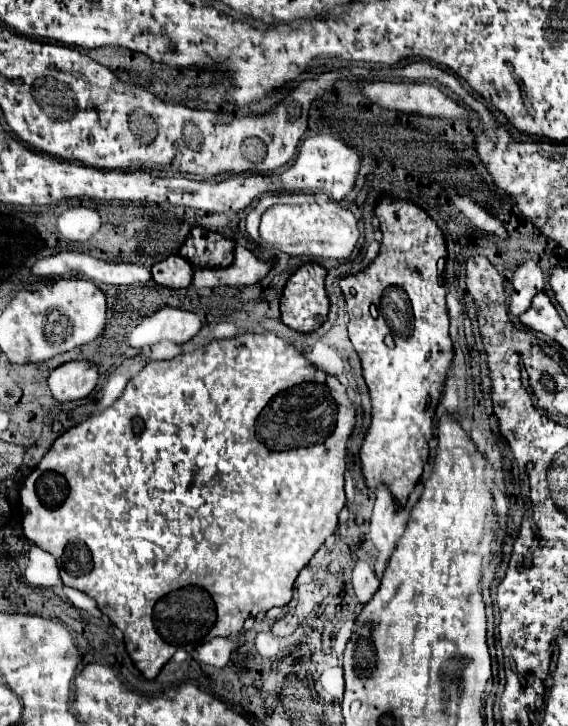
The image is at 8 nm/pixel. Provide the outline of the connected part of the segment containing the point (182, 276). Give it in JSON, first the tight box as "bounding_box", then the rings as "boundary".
{"bounding_box":[152,256,194,288],"boundary":[[[168,256],[152,266],[152,278],[166,288],[186,288],[192,282],[194,268],[182,256]]]}

